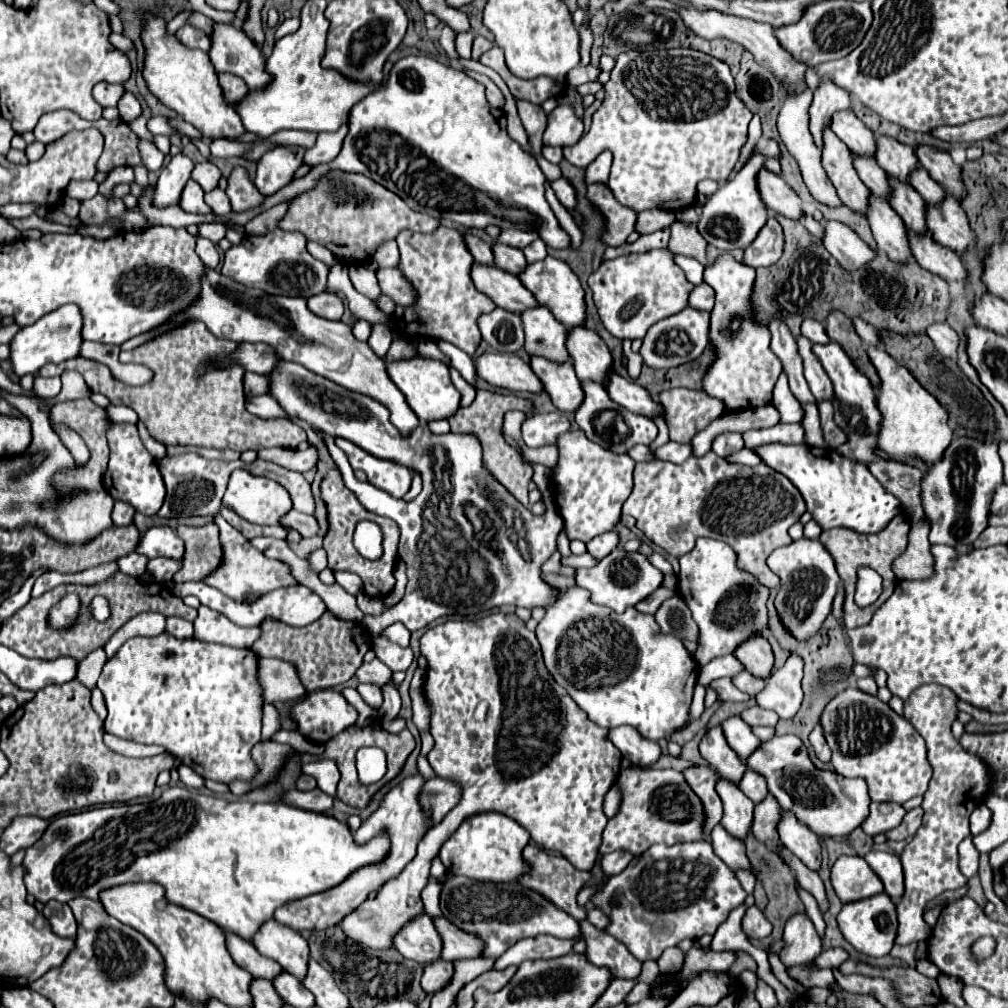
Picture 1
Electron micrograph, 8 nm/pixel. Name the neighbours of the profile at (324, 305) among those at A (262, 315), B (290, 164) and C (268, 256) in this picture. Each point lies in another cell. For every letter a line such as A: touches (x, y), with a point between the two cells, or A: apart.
A: touches (318, 315)
B: apart
C: touches (316, 294)

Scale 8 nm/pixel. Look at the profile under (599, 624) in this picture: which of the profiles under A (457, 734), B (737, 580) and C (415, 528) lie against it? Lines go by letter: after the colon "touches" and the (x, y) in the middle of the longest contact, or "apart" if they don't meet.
A: touches (564, 688)
B: touches (696, 660)
C: touches (554, 600)

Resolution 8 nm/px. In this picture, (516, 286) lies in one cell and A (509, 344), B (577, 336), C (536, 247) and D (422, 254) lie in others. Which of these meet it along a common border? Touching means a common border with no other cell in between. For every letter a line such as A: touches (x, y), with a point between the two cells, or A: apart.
A: touches (508, 310)
B: apart
C: apart
D: touches (480, 289)

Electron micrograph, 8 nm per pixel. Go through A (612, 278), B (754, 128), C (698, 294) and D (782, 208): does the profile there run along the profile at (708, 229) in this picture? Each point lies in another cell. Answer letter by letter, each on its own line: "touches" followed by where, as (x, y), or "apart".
A: apart
B: touches (746, 159)
C: apart
D: touches (760, 192)

